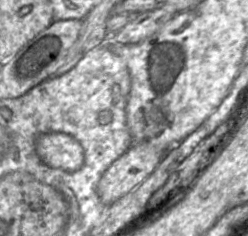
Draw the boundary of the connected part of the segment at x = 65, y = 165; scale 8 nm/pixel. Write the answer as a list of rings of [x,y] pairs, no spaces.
[[[61,132],[40,134],[36,152],[47,165],[68,172],[79,170],[84,163],[84,150],[71,135]]]

